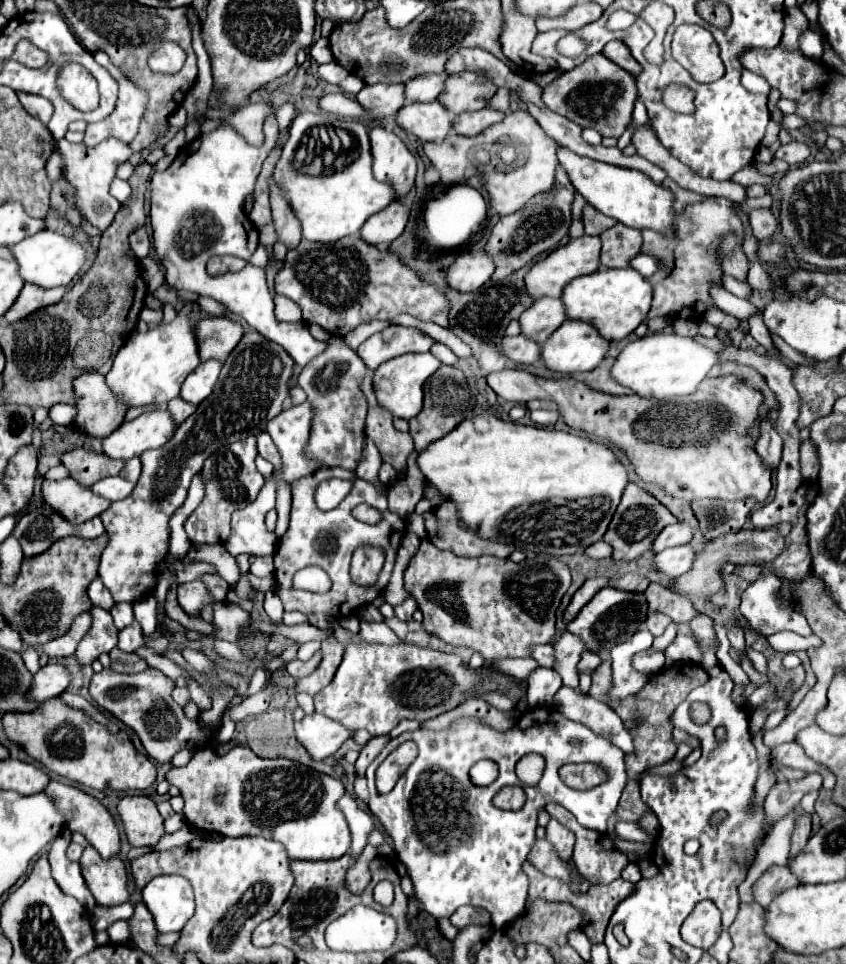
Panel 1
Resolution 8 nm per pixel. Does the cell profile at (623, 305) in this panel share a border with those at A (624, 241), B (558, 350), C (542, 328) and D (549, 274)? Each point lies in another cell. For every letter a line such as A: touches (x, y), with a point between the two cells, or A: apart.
A: touches (613, 268)
B: touches (593, 327)
C: touches (563, 307)
D: touches (575, 279)

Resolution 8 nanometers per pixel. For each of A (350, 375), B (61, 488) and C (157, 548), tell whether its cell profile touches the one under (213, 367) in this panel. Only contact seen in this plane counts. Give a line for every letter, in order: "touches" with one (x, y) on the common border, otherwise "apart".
A: apart
B: apart
C: touches (214, 385)

